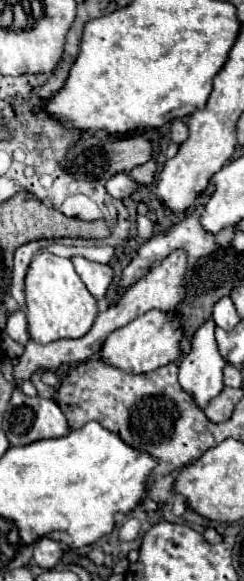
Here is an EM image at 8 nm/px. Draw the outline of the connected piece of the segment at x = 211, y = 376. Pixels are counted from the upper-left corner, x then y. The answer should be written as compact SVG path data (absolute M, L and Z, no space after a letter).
M206 321L192 339L192 351L182 357L178 381L182 389L204 409L222 389L224 361L216 349L214 321Z

